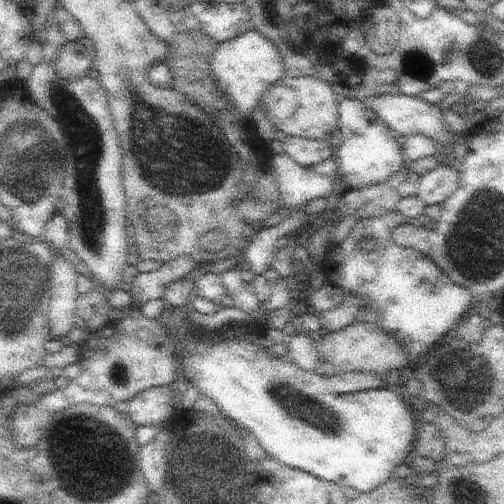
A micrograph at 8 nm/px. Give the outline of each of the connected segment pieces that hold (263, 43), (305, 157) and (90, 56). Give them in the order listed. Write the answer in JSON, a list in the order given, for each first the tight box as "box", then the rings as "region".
[{"box":[211,28,287,116],"region":[[[254,28],[248,32],[221,42],[212,58],[211,68],[216,82],[224,88],[226,94],[236,102],[242,114],[250,116],[256,110],[268,89],[287,76],[287,68],[280,49],[259,30]]]},{"box":[285,135,336,167],"region":[[[286,135],[285,151],[302,166],[309,167],[329,158],[336,158],[336,149],[329,142]]]},{"box":[54,36,97,79],"region":[[[86,36],[68,41],[54,58],[57,75],[61,79],[81,79],[89,74],[97,57],[95,42]]]}]

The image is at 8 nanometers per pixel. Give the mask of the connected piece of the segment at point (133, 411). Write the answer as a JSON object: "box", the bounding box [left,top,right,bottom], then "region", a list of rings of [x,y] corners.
{"box":[128,385,178,427],"region":[[[171,385],[146,389],[130,399],[128,414],[137,427],[170,420],[178,410],[174,402],[176,395]]]}

